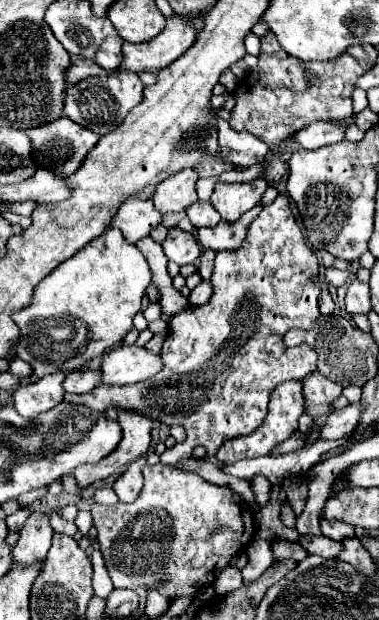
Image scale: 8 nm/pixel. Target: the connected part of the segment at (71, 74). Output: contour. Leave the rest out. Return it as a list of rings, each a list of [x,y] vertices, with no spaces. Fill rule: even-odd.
[[[79,60],[67,70],[67,84],[75,84],[87,76],[109,76],[109,72],[103,72],[93,60]]]

